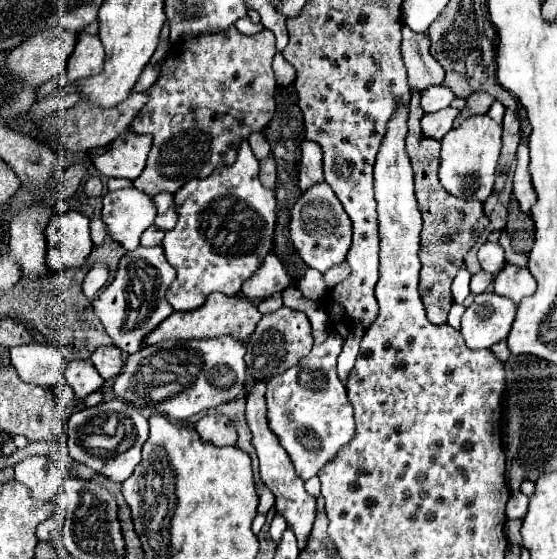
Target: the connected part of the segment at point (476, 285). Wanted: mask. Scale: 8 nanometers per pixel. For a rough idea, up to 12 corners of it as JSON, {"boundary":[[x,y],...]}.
{"boundary":[[476,272],[470,282],[474,294],[482,294],[492,284],[492,274]]}

